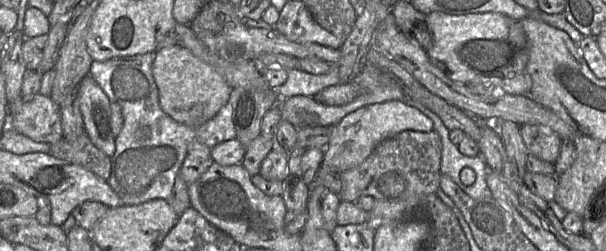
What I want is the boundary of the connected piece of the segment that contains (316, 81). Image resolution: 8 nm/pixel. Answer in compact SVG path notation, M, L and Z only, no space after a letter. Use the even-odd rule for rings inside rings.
M330 64L330 70L325 74L311 74L300 69L288 70L286 82L275 89L277 95L283 99L293 96L313 97L318 92L340 83L340 75L337 64Z

